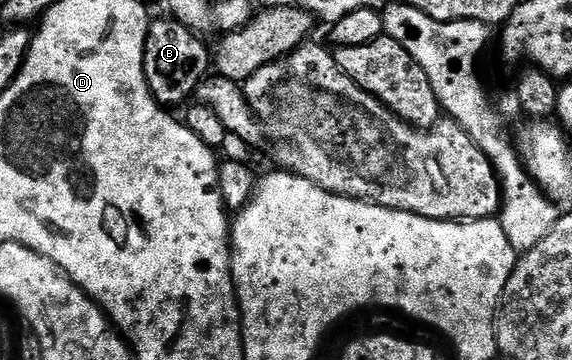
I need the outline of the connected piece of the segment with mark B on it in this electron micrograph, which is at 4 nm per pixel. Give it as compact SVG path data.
M165 16L151 23L144 45L144 75L150 92L165 108L172 108L175 102L191 99L210 70L210 50L204 47L201 35L190 26L183 26L171 16Z

